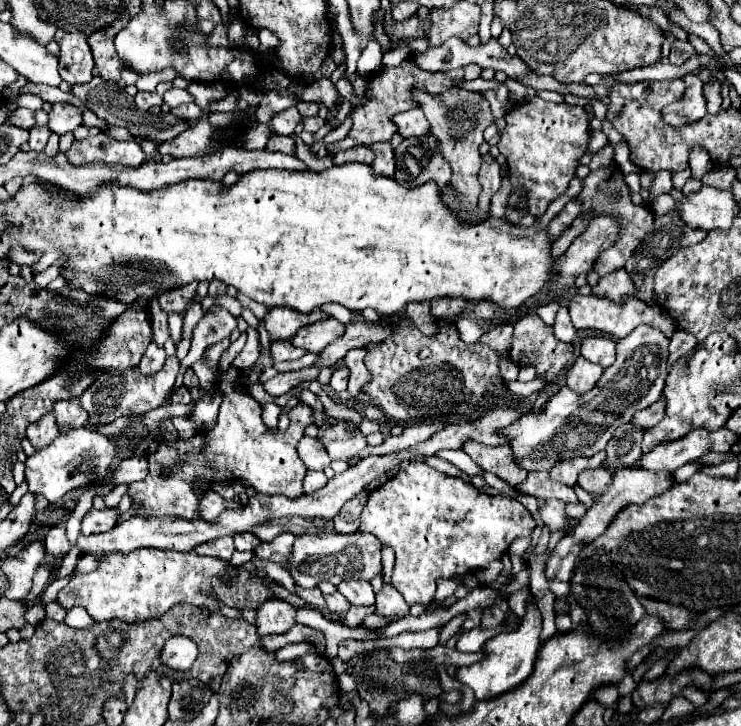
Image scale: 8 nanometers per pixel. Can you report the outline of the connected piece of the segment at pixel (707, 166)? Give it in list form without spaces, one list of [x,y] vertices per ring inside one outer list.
[[[699,145],[694,146],[689,155],[689,167],[692,177],[701,180],[713,167],[708,151]]]

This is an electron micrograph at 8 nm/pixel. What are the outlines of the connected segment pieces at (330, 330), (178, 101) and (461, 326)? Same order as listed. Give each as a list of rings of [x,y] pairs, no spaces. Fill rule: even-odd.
[[[325,319],[325,321],[319,321],[315,325],[303,327],[299,331],[299,337],[295,337],[291,343],[295,347],[303,347],[311,353],[319,353],[319,351],[323,351],[323,347],[327,347],[331,341],[335,341],[343,333],[345,333],[343,323],[339,323],[335,319]]]
[[[173,87],[173,89],[169,89],[169,91],[163,95],[163,101],[165,101],[169,107],[179,107],[179,105],[183,105],[183,103],[193,103],[195,99],[189,95],[187,89],[177,89],[177,87]]]
[[[457,319],[455,327],[457,327],[457,331],[459,331],[459,335],[463,337],[465,343],[477,343],[479,337],[483,335],[483,329],[471,319]]]

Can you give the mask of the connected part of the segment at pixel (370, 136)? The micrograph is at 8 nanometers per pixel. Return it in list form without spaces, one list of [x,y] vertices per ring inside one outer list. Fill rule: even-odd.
[[[403,61],[399,67],[393,67],[393,69],[383,69],[381,73],[377,75],[371,75],[369,77],[369,89],[367,89],[367,97],[369,97],[369,103],[359,107],[359,109],[353,109],[351,111],[351,117],[353,117],[353,127],[349,131],[349,135],[335,143],[335,145],[329,145],[327,149],[333,153],[341,151],[341,149],[351,149],[351,147],[359,147],[359,145],[367,145],[371,147],[373,143],[383,143],[383,141],[389,141],[397,127],[393,125],[391,117],[395,113],[401,113],[401,111],[407,111],[411,107],[415,107],[413,99],[411,99],[411,89],[413,87],[419,87],[419,89],[425,89],[425,91],[431,91],[433,95],[435,93],[441,93],[441,91],[447,91],[451,87],[455,87],[457,81],[463,81],[463,71],[449,71],[449,73],[429,73],[429,71],[423,71],[419,69],[415,63],[411,61]]]

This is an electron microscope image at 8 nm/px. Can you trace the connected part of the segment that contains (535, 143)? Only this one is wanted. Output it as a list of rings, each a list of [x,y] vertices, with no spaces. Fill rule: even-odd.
[[[533,97],[531,101],[513,107],[505,115],[505,121],[507,125],[497,147],[505,155],[509,165],[511,193],[523,189],[521,195],[527,197],[525,211],[533,217],[541,217],[547,211],[549,203],[567,191],[577,167],[577,159],[587,151],[587,113],[579,105],[557,105],[543,101],[541,97]]]

